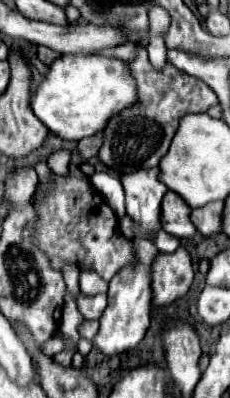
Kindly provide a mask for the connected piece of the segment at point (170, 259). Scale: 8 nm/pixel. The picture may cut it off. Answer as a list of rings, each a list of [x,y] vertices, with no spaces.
[[[181,246],[173,254],[159,254],[153,266],[155,304],[169,304],[189,290],[193,282],[193,264],[189,252]]]

